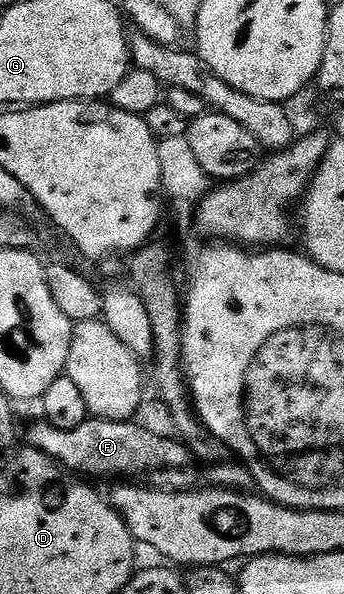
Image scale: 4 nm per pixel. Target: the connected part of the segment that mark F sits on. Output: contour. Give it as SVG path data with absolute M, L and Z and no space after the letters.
M90 416L88 421L79 423L79 427L63 431L50 421L38 419L29 429L28 444L53 458L62 469L89 479L136 479L159 489L174 491L194 488L198 484L199 465L188 447L172 436L160 437L137 424L133 421L108 421Z

